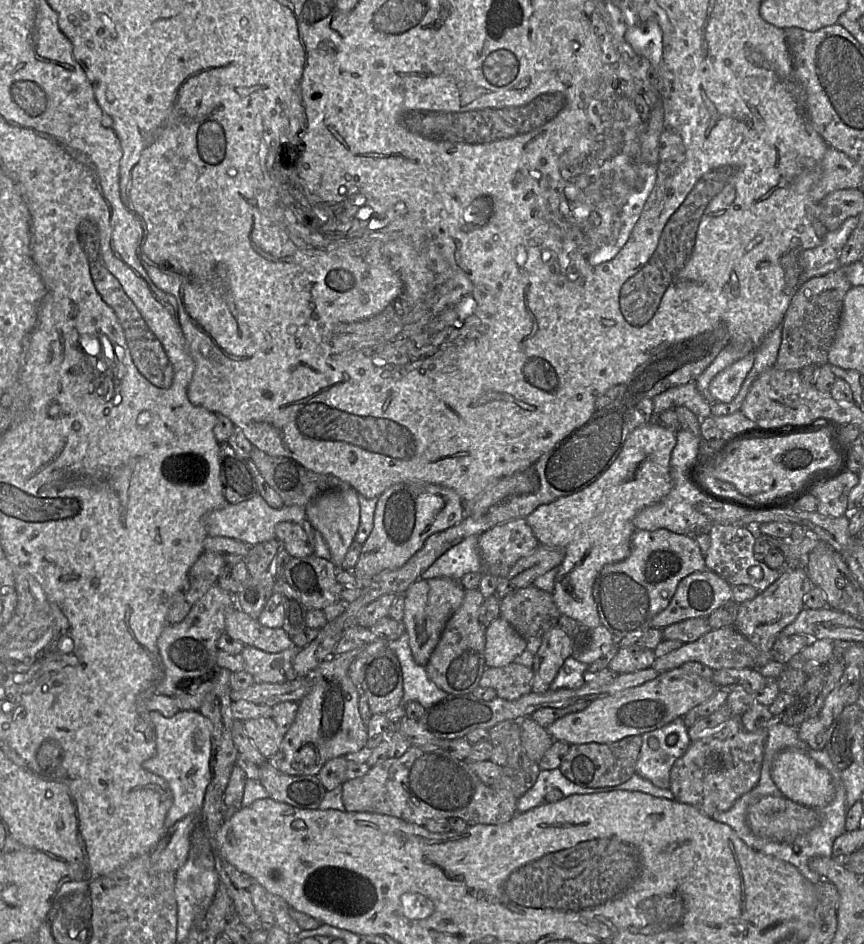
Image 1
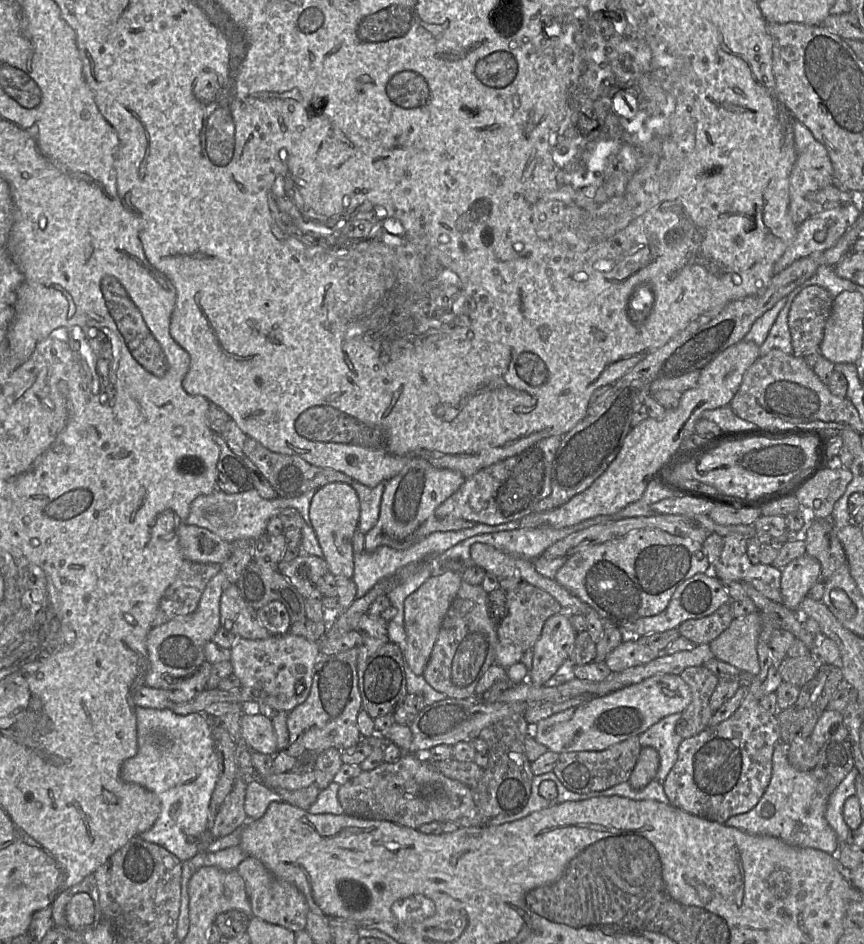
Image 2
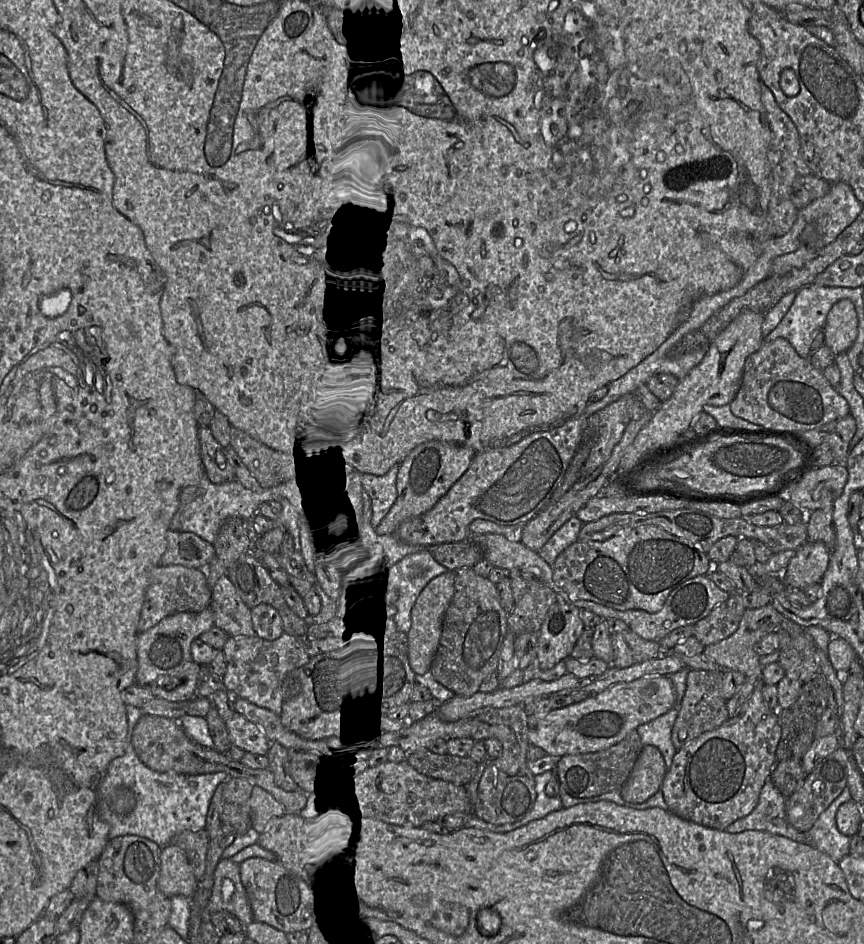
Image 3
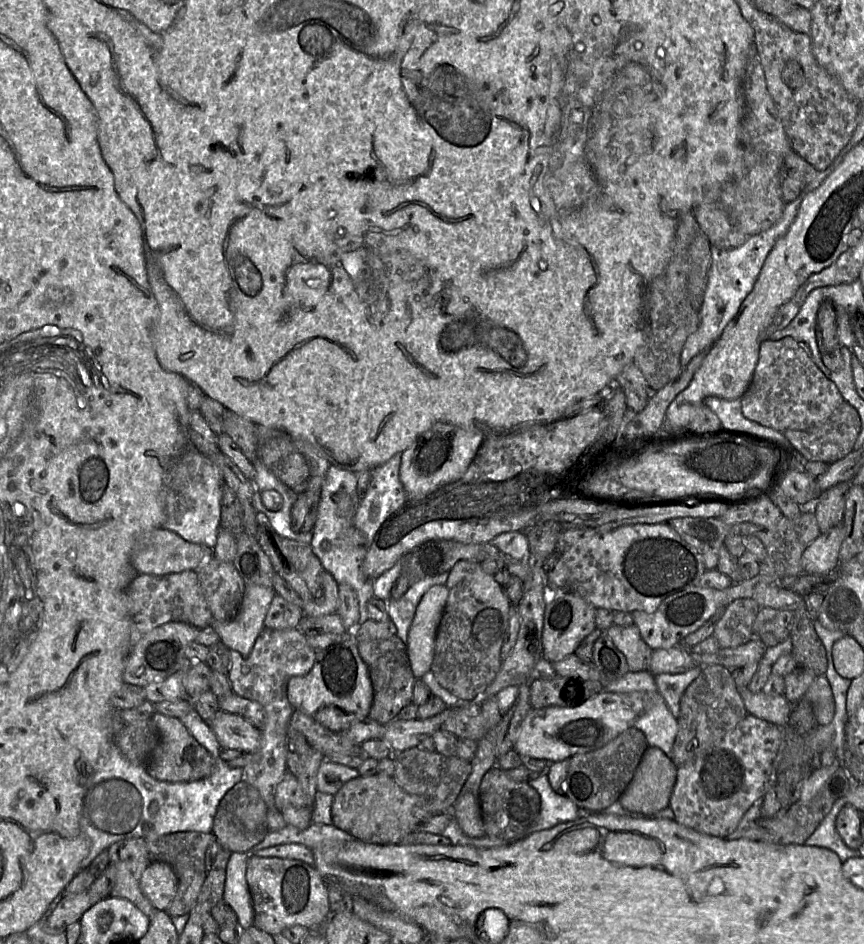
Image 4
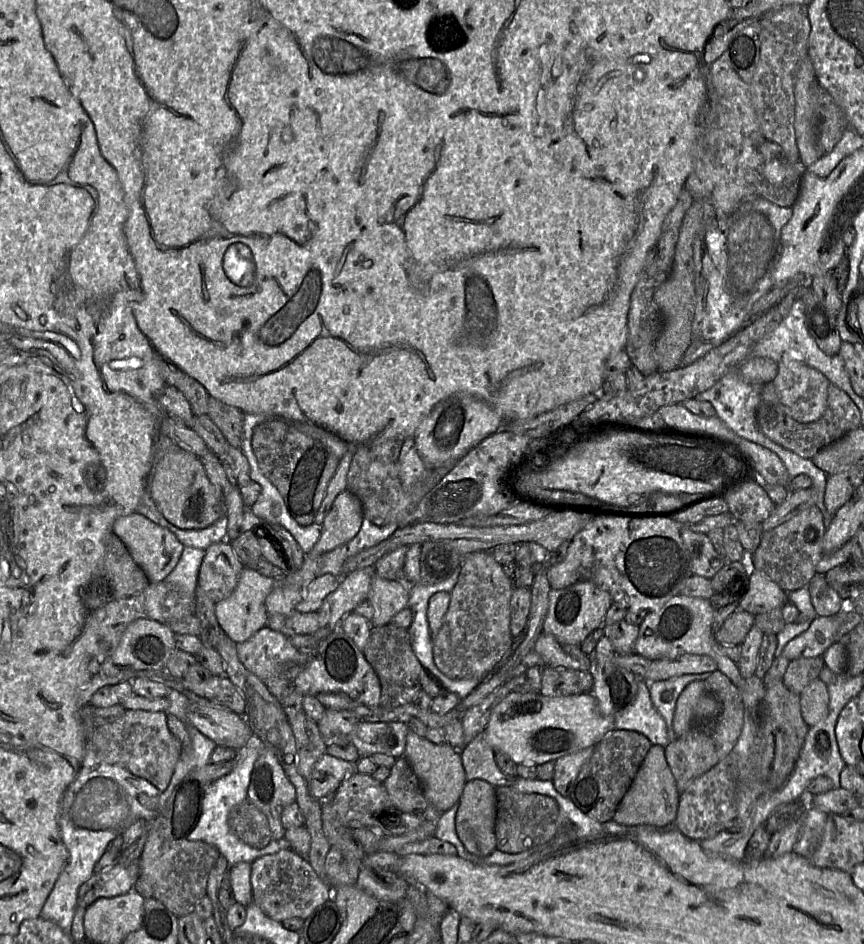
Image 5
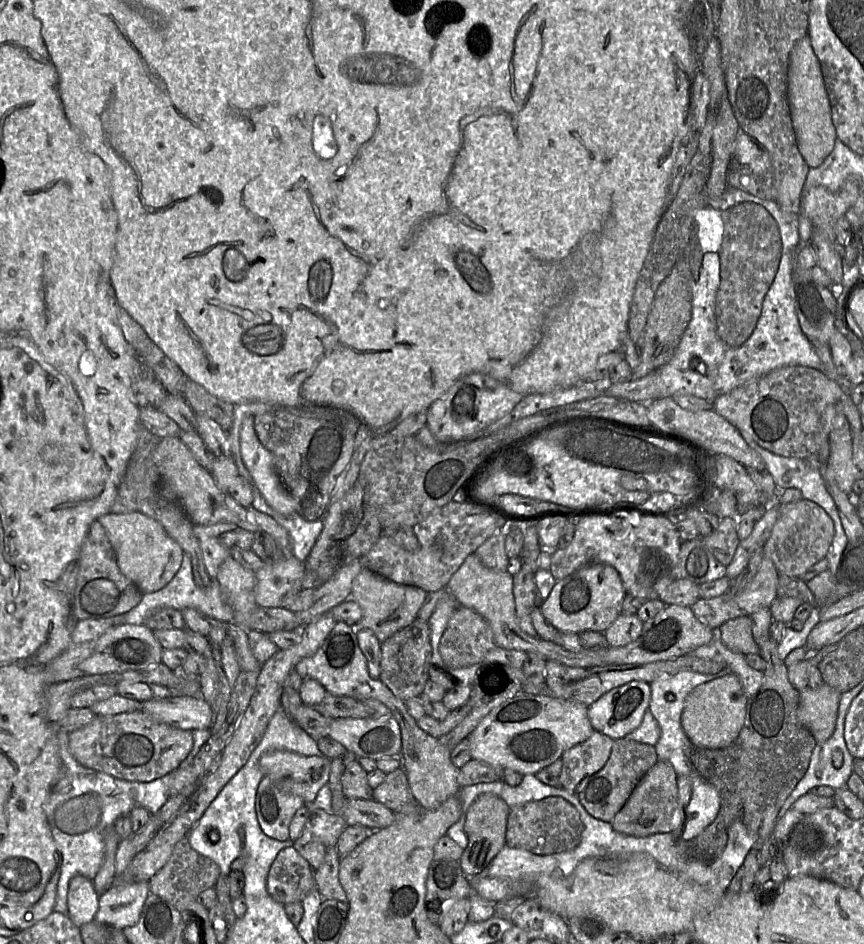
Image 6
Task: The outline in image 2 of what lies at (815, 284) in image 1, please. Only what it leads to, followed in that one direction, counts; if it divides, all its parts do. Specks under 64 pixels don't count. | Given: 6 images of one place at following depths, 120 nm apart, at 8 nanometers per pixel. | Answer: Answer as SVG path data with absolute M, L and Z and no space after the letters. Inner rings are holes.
M817 285L806 287L793 300L788 325L794 356L805 357L820 351L833 303L829 291Z

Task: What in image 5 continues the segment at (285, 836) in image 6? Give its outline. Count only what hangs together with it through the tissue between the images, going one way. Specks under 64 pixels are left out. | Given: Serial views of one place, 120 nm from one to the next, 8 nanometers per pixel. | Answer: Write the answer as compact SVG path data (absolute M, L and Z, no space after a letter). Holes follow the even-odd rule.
M265 744L251 772L248 800L266 816L272 839L284 838L286 829L281 814L285 807L296 802L296 789L276 754Z

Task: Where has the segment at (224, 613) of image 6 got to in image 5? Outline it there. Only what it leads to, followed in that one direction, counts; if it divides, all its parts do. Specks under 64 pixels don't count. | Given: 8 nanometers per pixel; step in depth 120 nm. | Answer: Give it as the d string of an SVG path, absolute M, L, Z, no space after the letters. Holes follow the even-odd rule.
M184 546L179 562L163 581L174 586L181 595L194 598L198 572L204 555L204 550Z

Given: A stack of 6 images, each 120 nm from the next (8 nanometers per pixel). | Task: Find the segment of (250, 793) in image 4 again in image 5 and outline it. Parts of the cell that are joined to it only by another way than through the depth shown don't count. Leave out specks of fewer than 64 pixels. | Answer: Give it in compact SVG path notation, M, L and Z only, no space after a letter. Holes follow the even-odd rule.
M248 799L232 806L227 817L232 831L244 843L262 848L272 840L266 816Z

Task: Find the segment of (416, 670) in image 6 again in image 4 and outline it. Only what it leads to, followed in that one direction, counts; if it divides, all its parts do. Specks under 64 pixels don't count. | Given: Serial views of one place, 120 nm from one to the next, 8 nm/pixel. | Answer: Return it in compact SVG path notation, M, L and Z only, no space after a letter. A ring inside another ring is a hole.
M396 634L387 639L360 641L357 645L361 658L368 666L373 687L369 717L386 725L412 702L416 678L411 669L407 646Z

